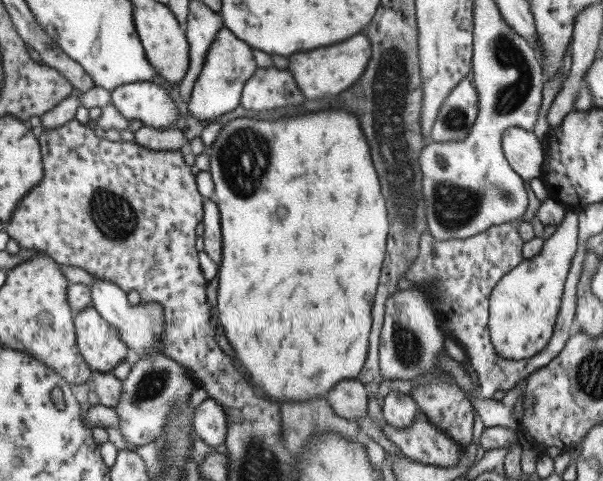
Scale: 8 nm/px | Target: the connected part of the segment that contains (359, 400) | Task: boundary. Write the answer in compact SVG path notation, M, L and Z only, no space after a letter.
M357 378L339 380L325 397L333 412L345 420L357 423L357 418L367 414L367 393Z

